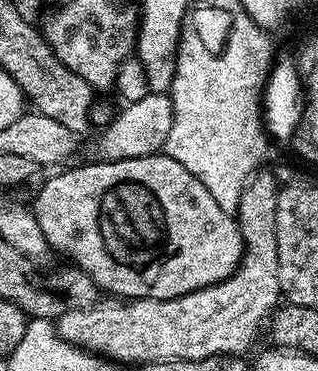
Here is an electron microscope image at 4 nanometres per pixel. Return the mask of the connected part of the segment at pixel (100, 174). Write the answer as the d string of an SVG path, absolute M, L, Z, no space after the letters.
M164 152L139 158L125 158L115 162L97 161L90 162L87 166L74 166L71 170L64 171L63 174L52 175L39 188L38 195L34 198L34 206L32 205L32 213L36 224L40 224L40 232L50 245L51 251L57 252L59 250L60 253L67 254L70 257L67 259L73 265L79 266L85 274L92 276L92 280L97 283L101 291L108 290L112 293L109 295L117 296L122 300L135 298L168 300L169 298L179 298L188 292L196 292L214 286L217 282L223 282L228 276L237 272L238 265L242 262L244 249L242 229L239 228L235 215L224 212L224 209L216 204L216 200L212 200L212 192L208 192L208 188L204 188L204 184L200 184L200 180L196 180L196 176L192 172L188 172L188 168L184 168L184 164L172 160Z

